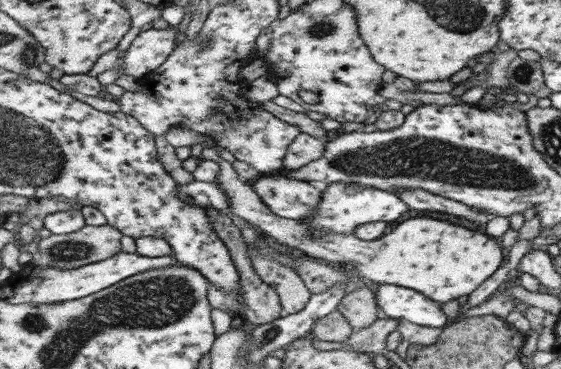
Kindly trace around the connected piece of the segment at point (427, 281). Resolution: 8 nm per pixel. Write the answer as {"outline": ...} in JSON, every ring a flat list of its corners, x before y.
{"outline":[[206,147,201,157,220,162,221,172,215,182,219,183,230,197,230,207,227,211,257,227,270,240,275,240,295,251,305,252,326,263,351,265,359,270,363,279,367,278,379,285,388,283,409,287,428,295,430,299,448,303,452,299,476,291,480,285,491,279,506,261,504,251,496,238,492,239,480,231,466,229,462,225,454,225,450,221,432,217,408,219,400,223,392,233,380,237,378,241,363,241,355,234,342,235,332,232,316,238,312,228,305,222,285,219,272,212,253,186,246,184,246,179,236,171,234,163,228,163,218,155,216,147]]}

